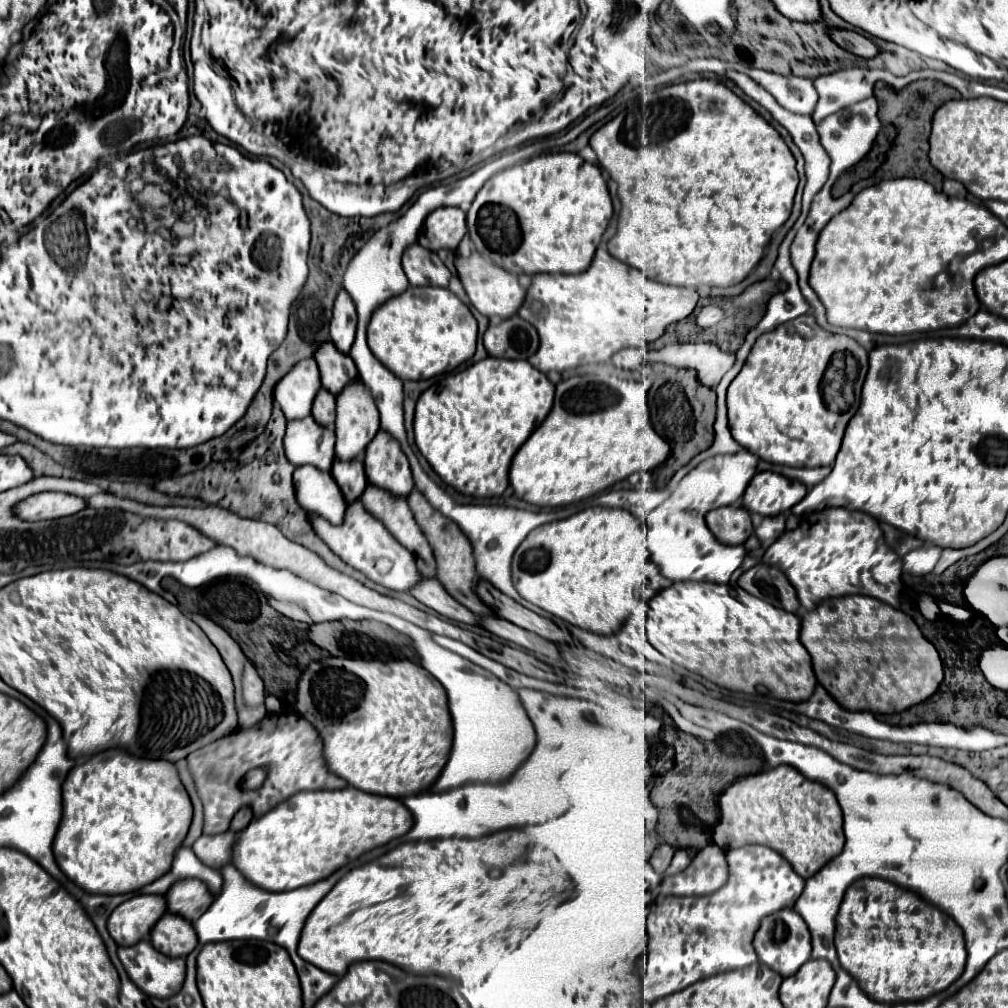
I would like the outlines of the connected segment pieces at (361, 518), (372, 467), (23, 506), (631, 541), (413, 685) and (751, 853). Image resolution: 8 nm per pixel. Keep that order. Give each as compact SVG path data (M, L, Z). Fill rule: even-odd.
M360 500L348 504L348 514L342 526L332 526L330 522L318 516L312 516L312 526L316 534L320 534L320 538L330 546L332 552L336 552L346 564L360 570L376 584L382 584L398 592L410 592L412 586L422 580L420 572L416 570L414 554L410 550L404 550L404 546L400 546L400 542L396 542L392 534L388 534L388 530L372 514L364 510Z
M382 430L366 448L364 470L370 484L384 488L398 498L408 498L416 488L406 454L400 450L400 444Z
M42 492L22 500L16 506L16 514L22 520L52 520L76 514L86 508L86 498L64 492Z
M594 506L570 518L532 530L532 534L528 534L524 544L520 544L520 550L514 554L512 580L522 598L562 618L564 622L596 634L614 634L630 616L632 608L640 602L636 592L642 586L642 568L648 560L650 554L646 548L644 524L628 510Z
M330 656L310 662L298 680L294 710L320 734L326 768L346 780L348 786L370 794L404 798L428 790L444 768L452 746L446 690L422 666L410 660L380 662Z
M744 846L726 851L728 862L728 882L706 896L668 896L658 898L648 914L648 934L650 934L650 954L646 966L638 964L636 972L642 980L642 994L646 1002L656 1002L668 994L684 990L686 986L708 978L712 974L738 970L750 964L756 964L756 952L752 950L752 938L756 928L760 928L760 920L768 914L774 914L784 908L794 908L796 900L804 890L804 880L794 872L790 862L782 858L778 852L766 846Z

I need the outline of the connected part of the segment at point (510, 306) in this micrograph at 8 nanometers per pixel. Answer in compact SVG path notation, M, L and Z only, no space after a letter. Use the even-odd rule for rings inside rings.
M472 250L472 254L468 258L456 254L454 266L458 270L458 278L472 302L472 306L482 314L482 316L500 316L500 318L510 318L512 314L518 312L518 308L522 306L524 298L526 298L526 288L520 286L518 282L518 274L512 274L492 262L488 262L488 258L484 258L482 254L478 254L476 250Z

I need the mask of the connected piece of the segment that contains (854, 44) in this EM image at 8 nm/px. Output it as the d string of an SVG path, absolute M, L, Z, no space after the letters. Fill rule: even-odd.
M828 28L830 38L844 50L862 56L862 58L872 58L876 56L880 50L874 42L870 42L866 36L854 32L854 30L840 30L840 28Z

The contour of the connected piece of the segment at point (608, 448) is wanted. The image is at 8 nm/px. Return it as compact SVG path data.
M574 376L556 386L554 406L548 418L516 452L510 466L510 484L520 500L536 506L566 506L586 496L594 496L608 486L624 480L638 470L654 470L670 452L670 446L654 432L646 406L648 386L638 380L612 378L608 384L596 382L594 376Z

